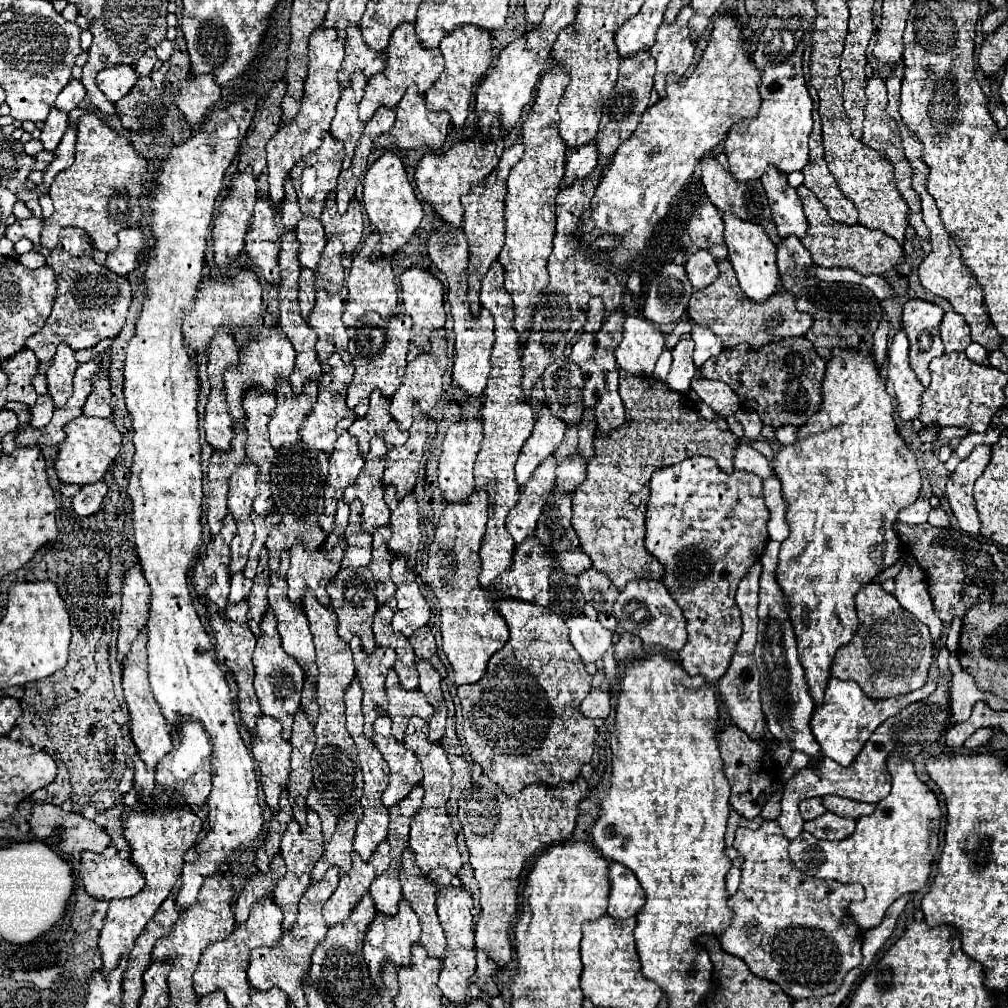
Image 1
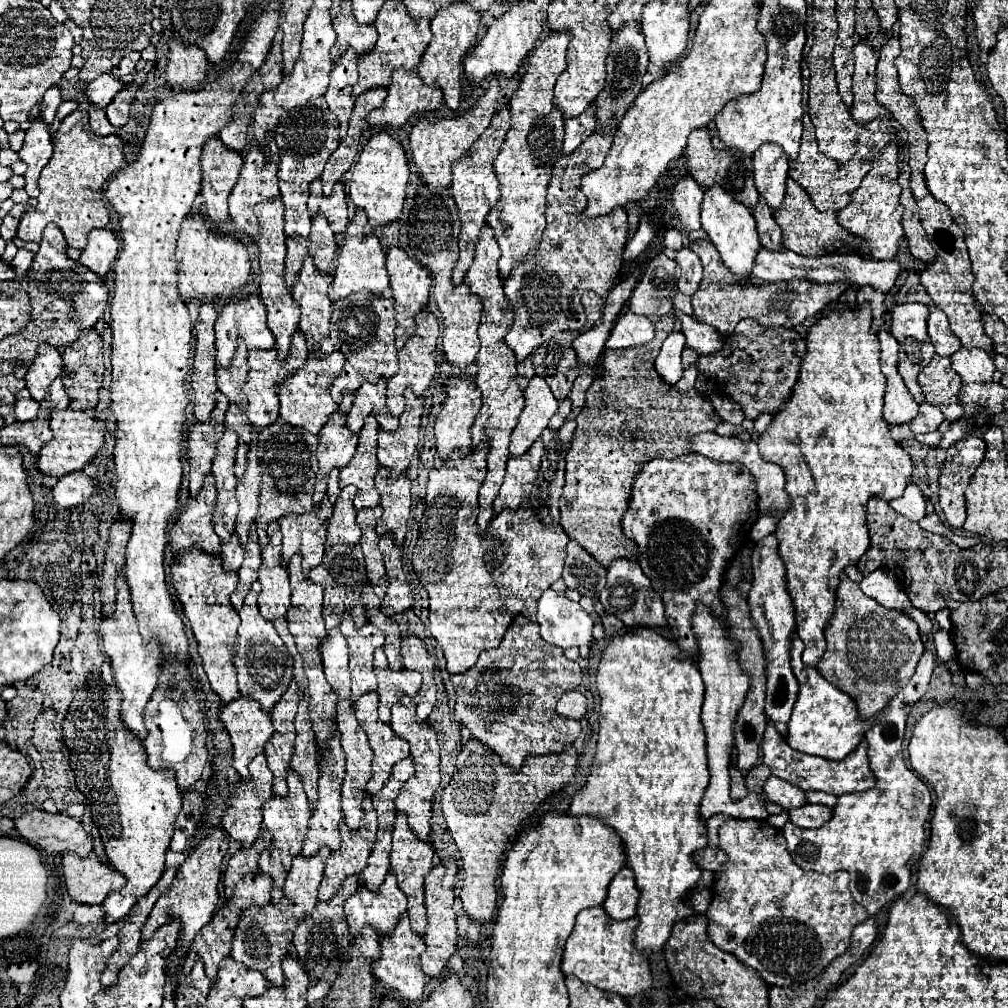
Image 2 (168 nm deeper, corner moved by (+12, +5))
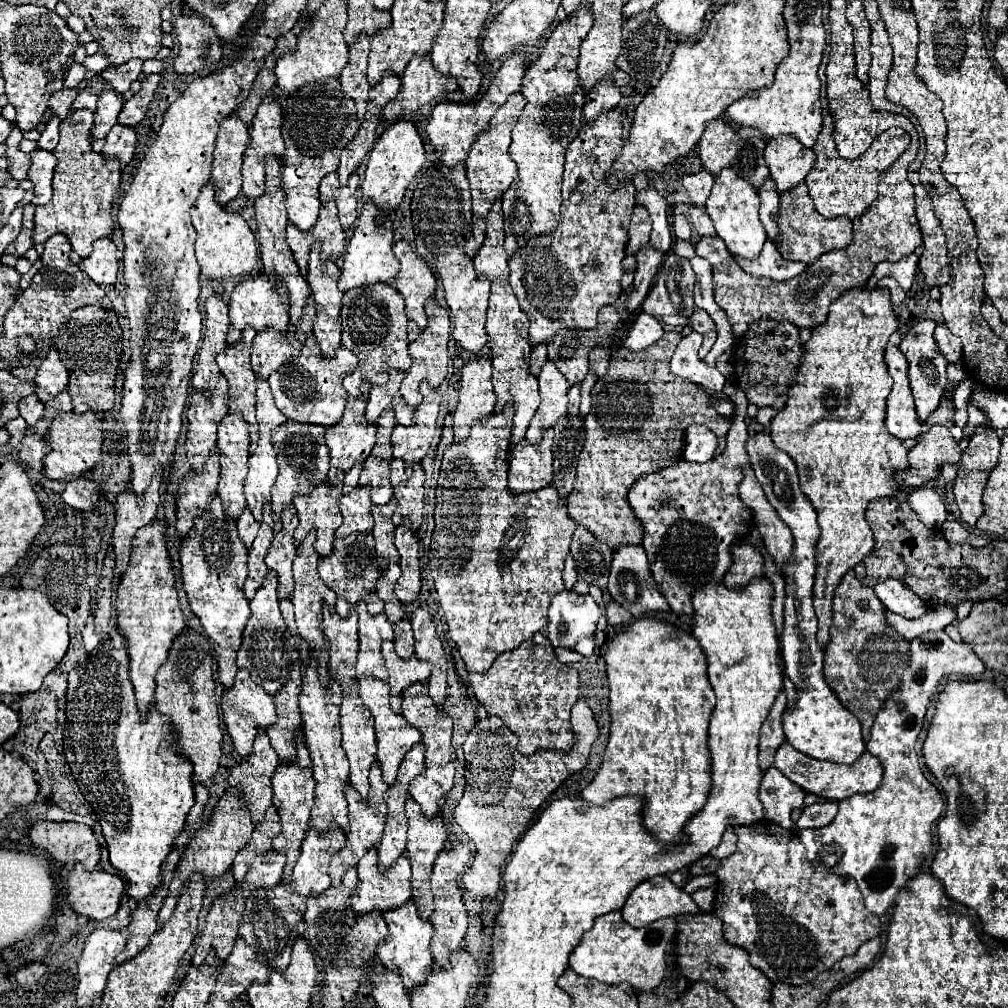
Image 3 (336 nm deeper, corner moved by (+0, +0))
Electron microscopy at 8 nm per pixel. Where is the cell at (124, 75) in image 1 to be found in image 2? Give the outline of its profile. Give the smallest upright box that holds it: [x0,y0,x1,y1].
[86,73,124,109]

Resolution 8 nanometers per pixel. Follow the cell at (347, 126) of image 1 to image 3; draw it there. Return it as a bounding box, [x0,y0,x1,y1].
[340,36,370,124]

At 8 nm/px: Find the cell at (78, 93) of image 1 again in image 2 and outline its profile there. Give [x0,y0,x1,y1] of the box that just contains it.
[40,87,60,125]

